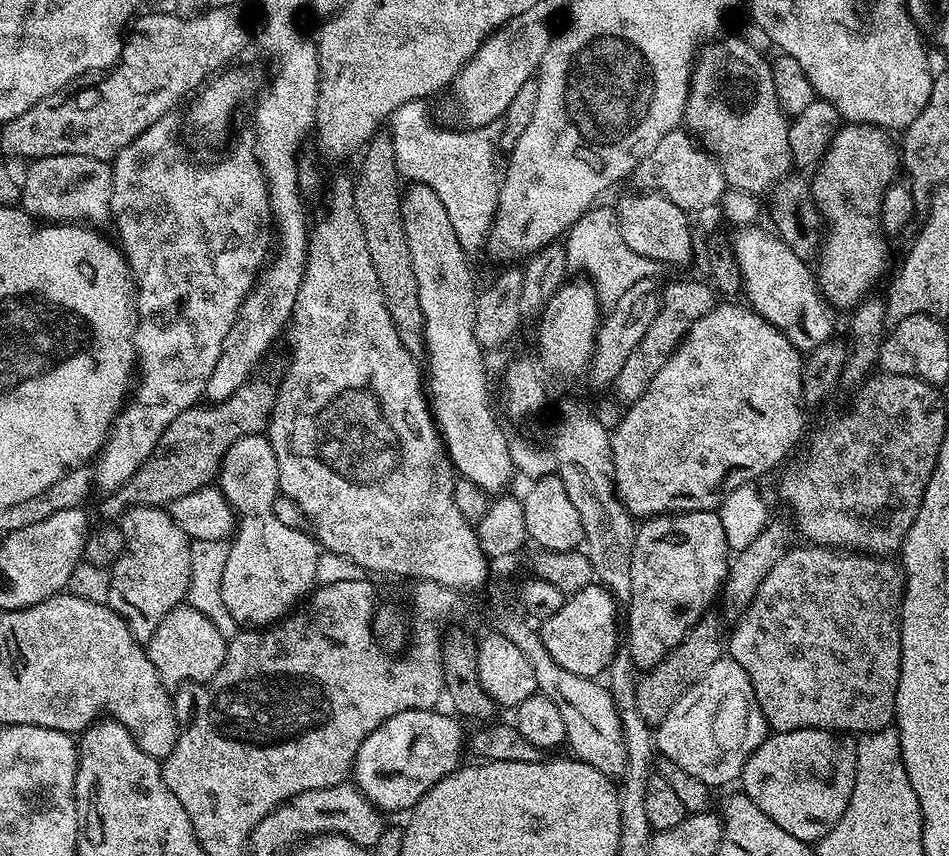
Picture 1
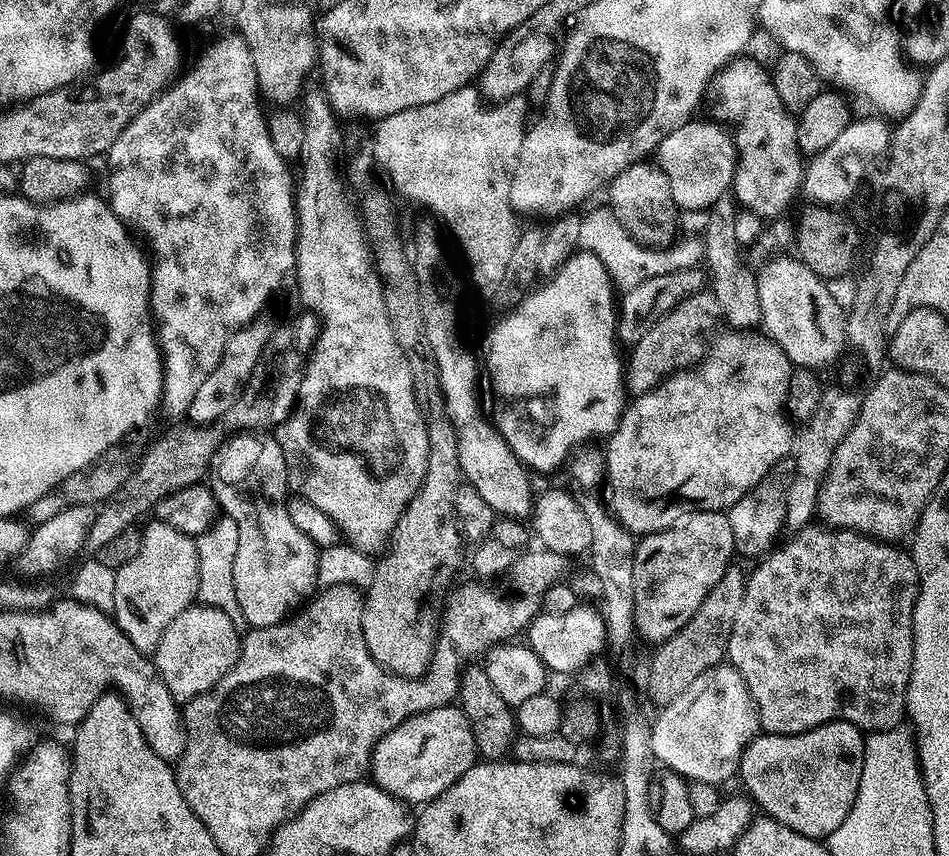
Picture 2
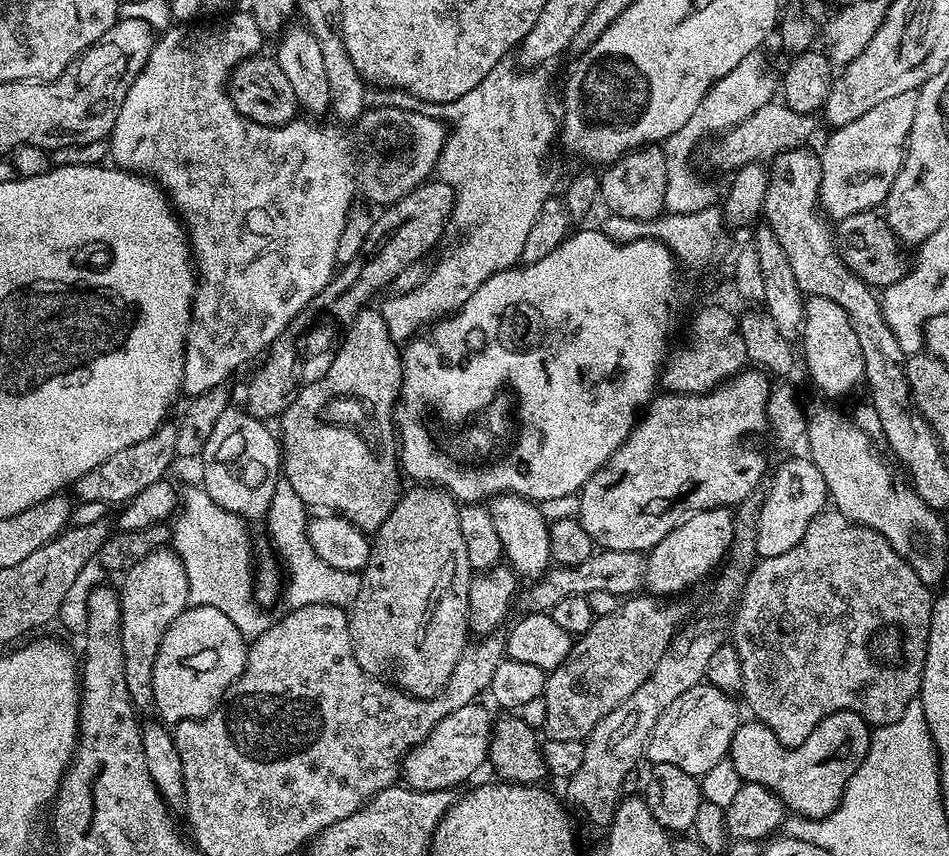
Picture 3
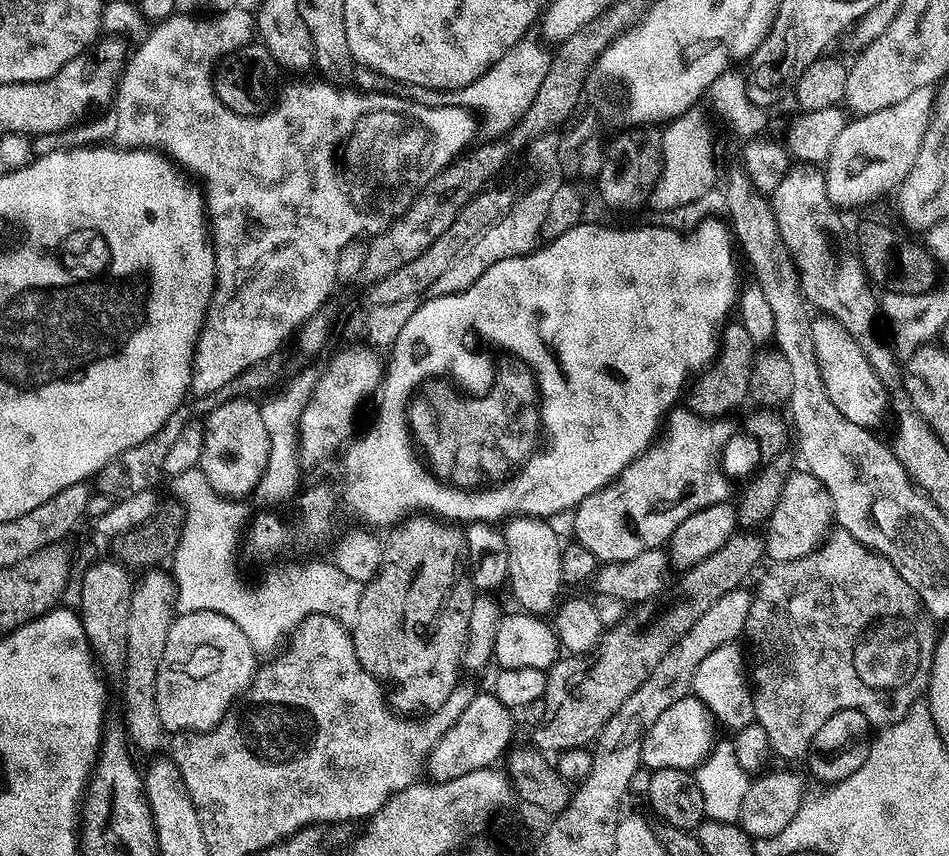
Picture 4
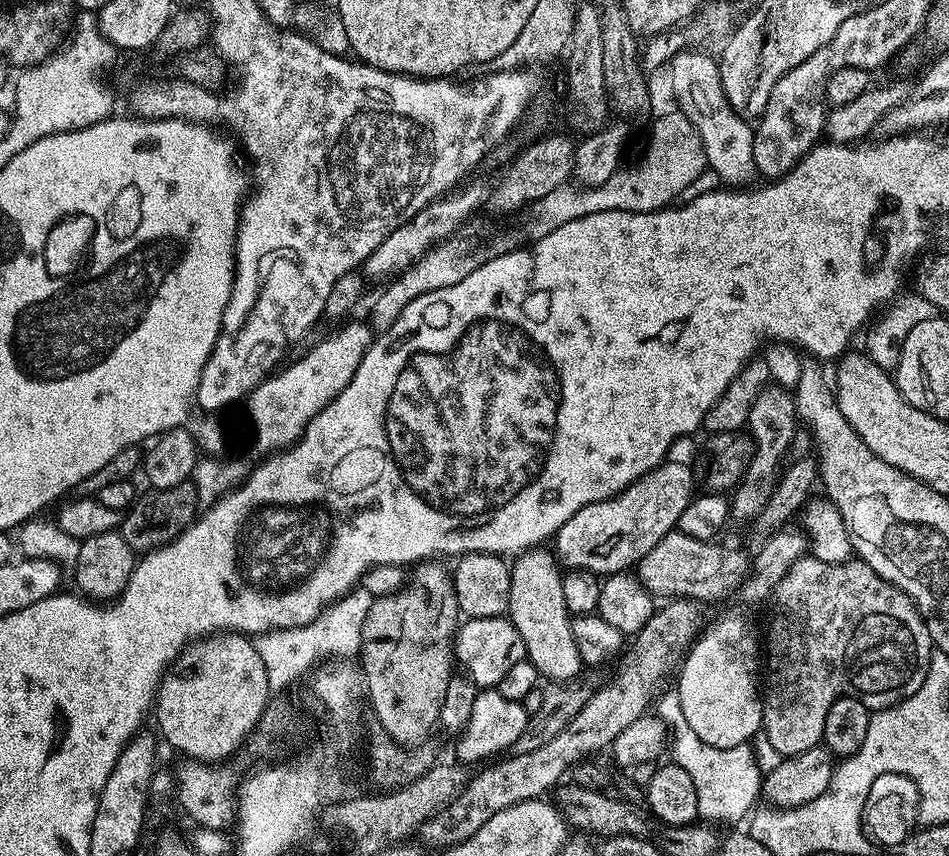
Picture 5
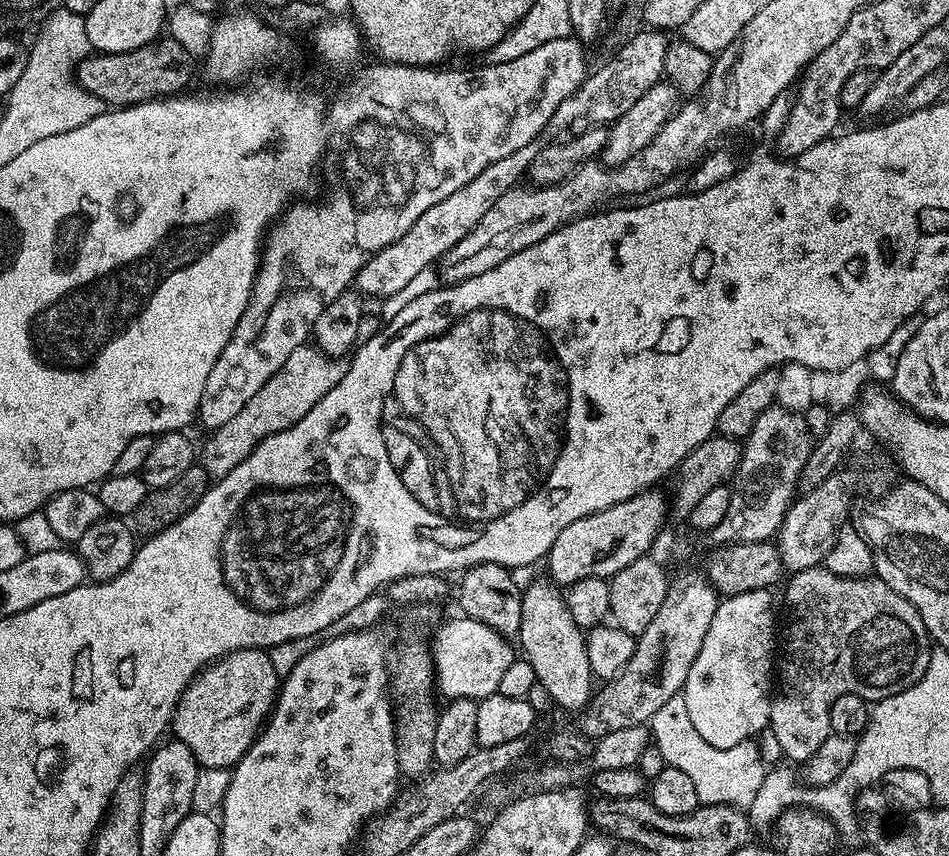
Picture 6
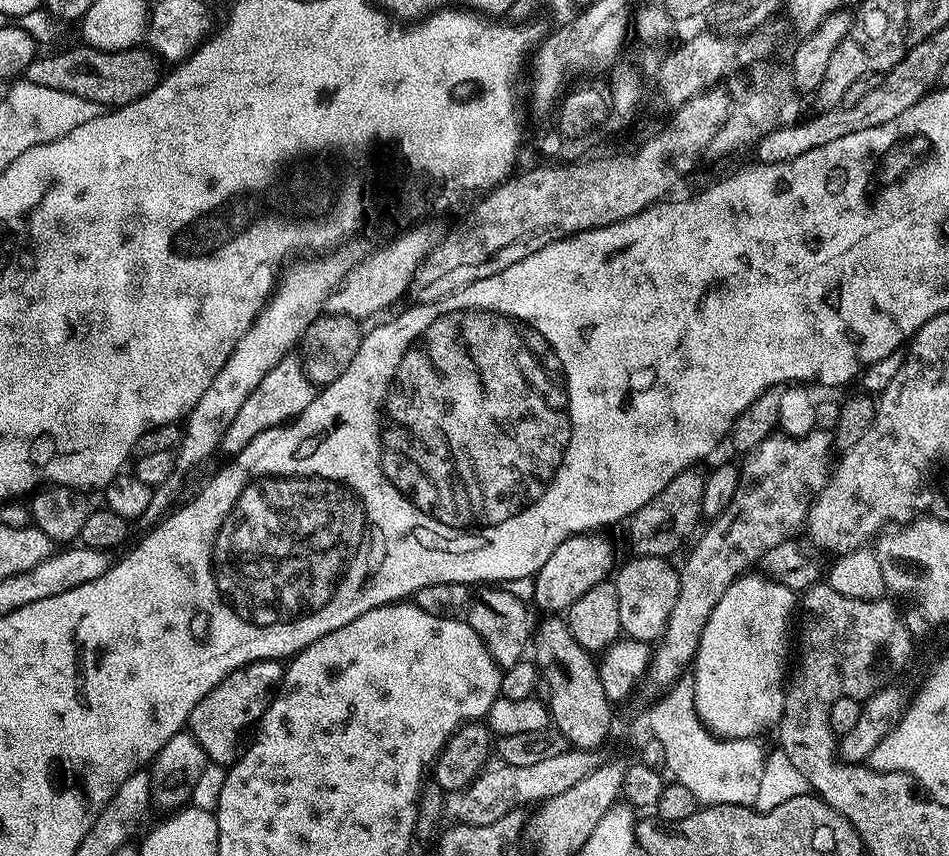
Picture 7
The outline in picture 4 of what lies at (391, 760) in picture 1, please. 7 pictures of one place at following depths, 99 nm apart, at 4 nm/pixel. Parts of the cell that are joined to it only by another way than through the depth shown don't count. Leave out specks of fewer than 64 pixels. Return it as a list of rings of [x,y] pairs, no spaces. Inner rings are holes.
[[[491,694],[473,695],[462,718],[458,718],[458,722],[446,730],[438,746],[434,746],[428,756],[426,768],[429,773],[432,771],[431,779],[435,783],[445,784],[450,782],[450,778],[462,778],[462,774],[470,774],[470,770],[493,767],[497,763],[496,759],[500,755],[501,759],[513,743],[512,728],[514,729],[512,709],[502,706],[502,702],[498,702],[498,698]]]

